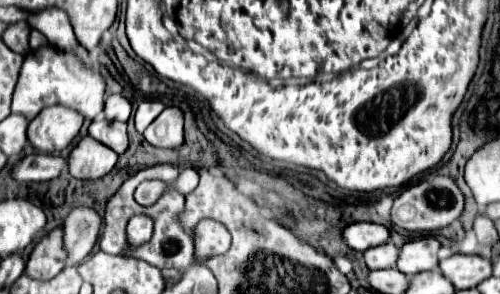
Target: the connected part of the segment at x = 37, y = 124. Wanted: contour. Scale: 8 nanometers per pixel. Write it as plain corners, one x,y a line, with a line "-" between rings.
48,107
28,125
28,141
40,153
66,149
80,133
84,117
68,107

